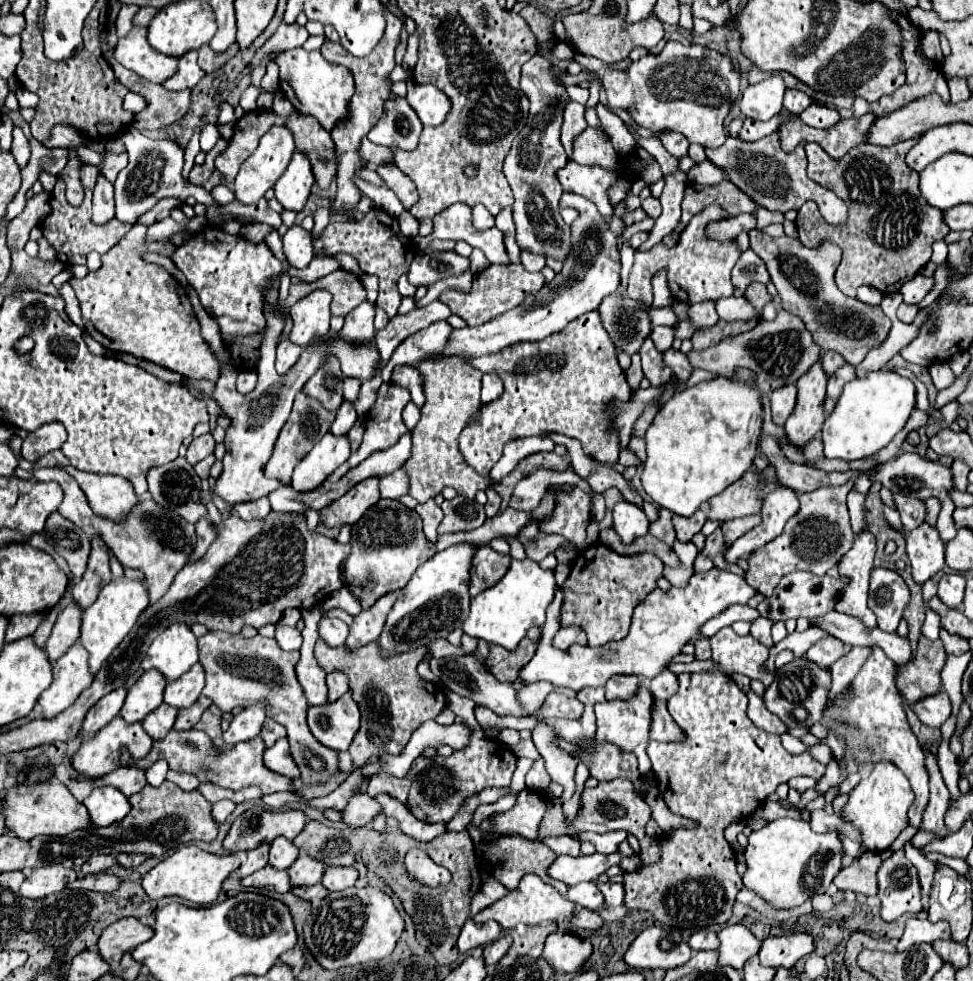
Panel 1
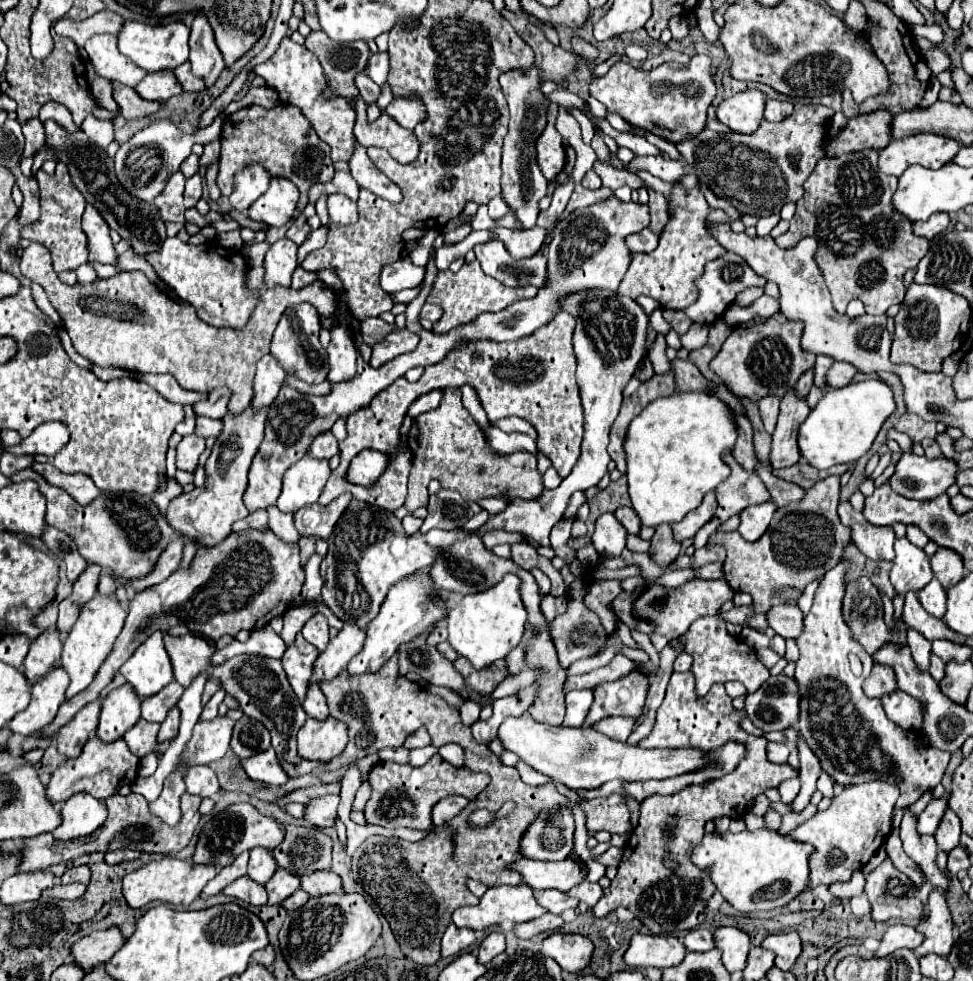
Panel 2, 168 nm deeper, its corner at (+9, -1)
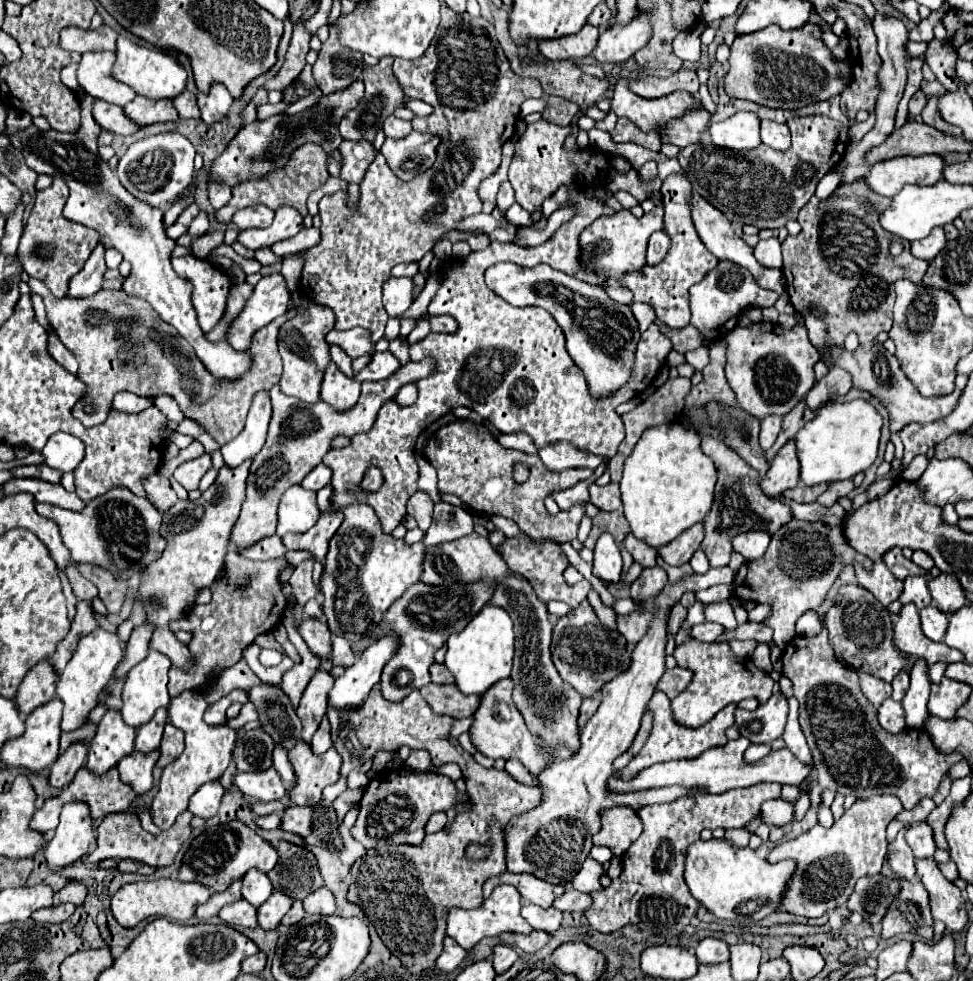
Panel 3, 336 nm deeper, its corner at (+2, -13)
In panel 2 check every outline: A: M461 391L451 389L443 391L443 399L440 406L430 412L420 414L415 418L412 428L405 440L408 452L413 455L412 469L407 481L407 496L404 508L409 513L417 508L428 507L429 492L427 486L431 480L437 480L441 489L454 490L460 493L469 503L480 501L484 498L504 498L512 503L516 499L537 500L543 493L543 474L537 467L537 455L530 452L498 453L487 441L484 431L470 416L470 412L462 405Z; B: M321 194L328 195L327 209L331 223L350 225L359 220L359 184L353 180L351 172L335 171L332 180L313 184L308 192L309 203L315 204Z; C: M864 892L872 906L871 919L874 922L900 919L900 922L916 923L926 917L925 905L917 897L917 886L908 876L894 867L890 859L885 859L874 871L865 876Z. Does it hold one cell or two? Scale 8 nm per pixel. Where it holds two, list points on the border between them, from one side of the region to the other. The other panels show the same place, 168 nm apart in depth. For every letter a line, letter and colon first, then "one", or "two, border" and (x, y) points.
A: one
B: two, border (328, 195), (338, 192), (356, 201)
C: one

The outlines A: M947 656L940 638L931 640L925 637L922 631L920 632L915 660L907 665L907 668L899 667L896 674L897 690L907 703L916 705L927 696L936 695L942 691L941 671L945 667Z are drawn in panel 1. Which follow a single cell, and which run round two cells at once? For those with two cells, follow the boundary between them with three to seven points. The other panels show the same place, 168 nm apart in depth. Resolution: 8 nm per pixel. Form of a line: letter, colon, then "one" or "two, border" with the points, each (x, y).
A: one

